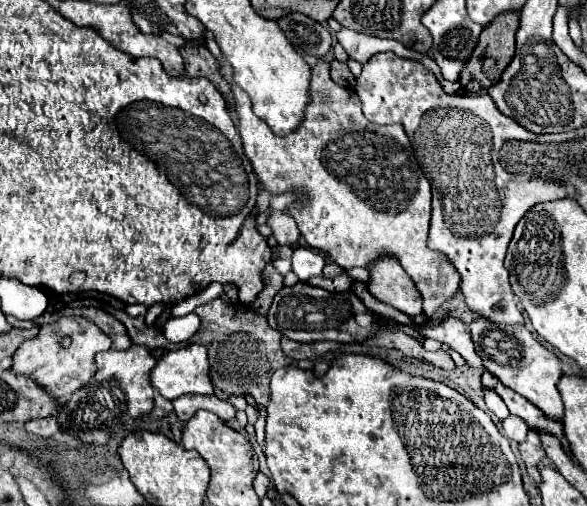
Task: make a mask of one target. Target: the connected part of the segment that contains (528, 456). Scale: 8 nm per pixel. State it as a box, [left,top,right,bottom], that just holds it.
[519,430,547,486]

